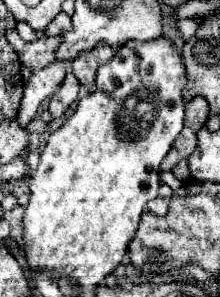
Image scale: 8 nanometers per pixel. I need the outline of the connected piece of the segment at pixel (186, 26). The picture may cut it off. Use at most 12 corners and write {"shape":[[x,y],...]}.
{"shape":[[196,17],[180,19],[178,29],[184,39],[198,29]]}

